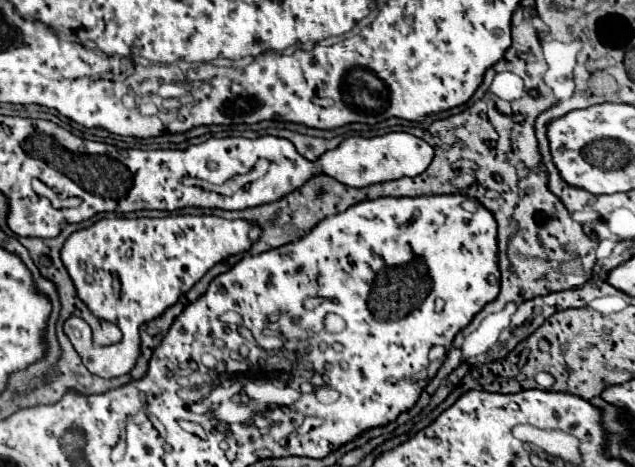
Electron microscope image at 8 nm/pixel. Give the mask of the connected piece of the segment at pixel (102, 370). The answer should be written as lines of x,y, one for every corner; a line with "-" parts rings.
165,216
165,218
135,218
135,220
129,220
129,218
101,218
101,220
95,222
93,226
73,232
73,234
67,238
67,242
63,244
63,248
61,248
61,260
63,260
63,264
65,264
65,268
67,268
69,276
71,276
71,280
73,280
73,284
75,284
77,296
79,296
79,300
85,302
85,306
91,310
93,316
97,316
97,318
101,318
101,320
107,320
107,322
115,322
115,324
121,328
123,334
121,342
117,343
114,349
111,349
111,346
93,346
89,324
87,324
83,318
79,318
79,316
69,316
69,318
65,320
65,324
63,324
63,332
69,336
71,344
73,344
75,350
81,354
83,364
87,366
87,370
89,370
91,374
101,376
101,378
113,378
113,376
127,374
127,372
133,368
133,364
135,364
135,360
137,360
141,352
139,326
141,326
143,322
149,322
149,320
161,316
169,306
173,306
173,304
179,300
179,296
183,296
183,294
185,294
209,268
213,268
217,262
221,262
223,258
229,258
229,256
247,252
247,250
253,246
253,240
251,240
251,236
249,236
249,232
251,232
253,228
257,228
257,224
255,224
255,222
249,222
249,220
225,220
225,218
219,218
219,216

